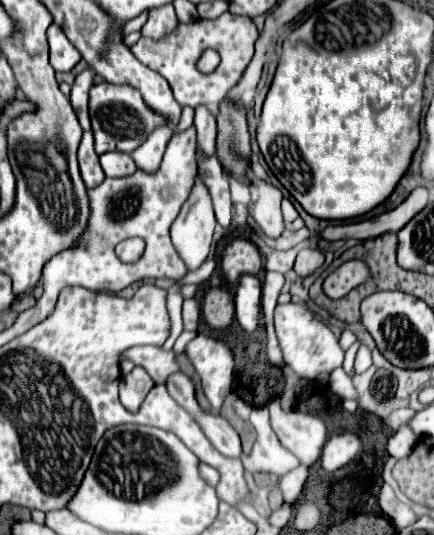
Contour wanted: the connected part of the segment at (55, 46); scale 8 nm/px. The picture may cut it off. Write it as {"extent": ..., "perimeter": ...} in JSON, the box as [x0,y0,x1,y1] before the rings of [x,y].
{"extent":[48,25,82,71],"perimeter":[[[50,25],[48,29],[48,43],[50,43],[50,65],[56,71],[70,71],[82,57],[80,53],[72,47],[72,43],[68,43],[66,35],[60,31],[60,27]]]}

